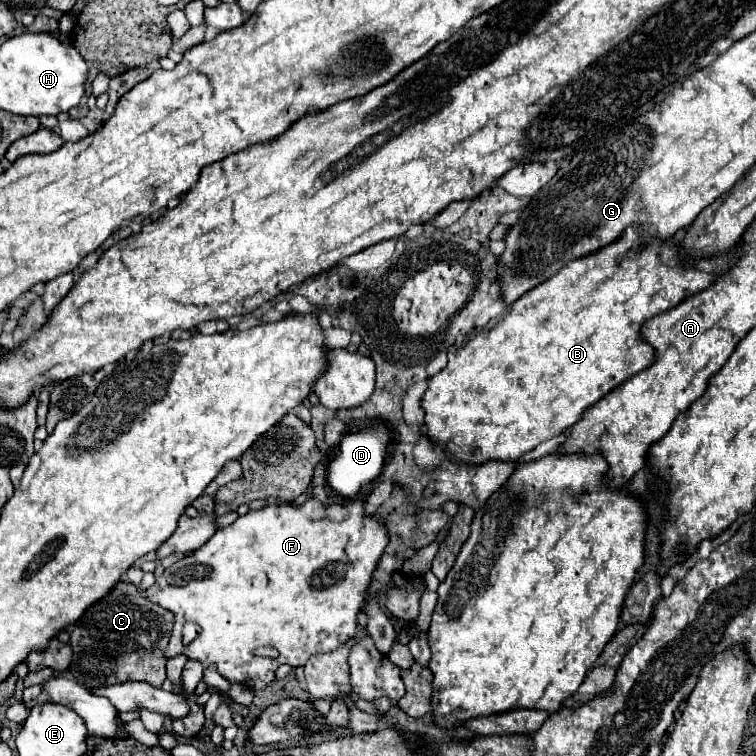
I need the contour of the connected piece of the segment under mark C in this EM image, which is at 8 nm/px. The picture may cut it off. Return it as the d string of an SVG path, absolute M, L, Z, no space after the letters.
M118 582L106 598L88 608L88 612L84 612L84 616L72 626L70 646L74 658L68 670L84 688L132 682L138 680L138 674L146 674L146 682L164 682L162 648L166 648L170 634L172 614L152 604L134 584Z

